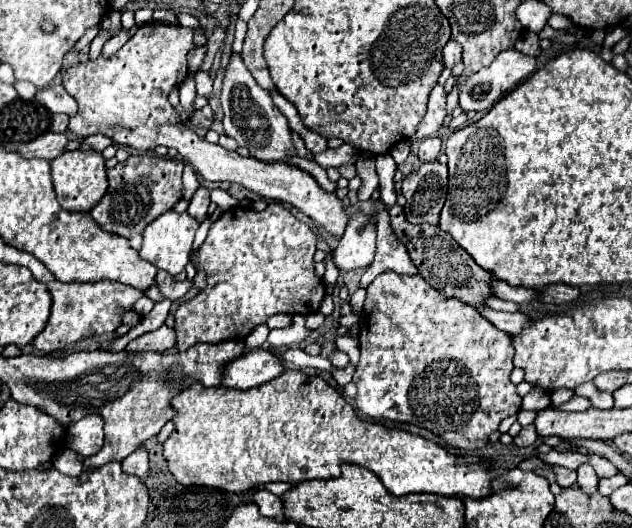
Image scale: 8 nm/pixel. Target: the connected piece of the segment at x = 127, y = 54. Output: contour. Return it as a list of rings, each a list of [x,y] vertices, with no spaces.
[[[151,21],[137,27],[135,35],[111,57],[99,55],[95,61],[77,63],[63,71],[63,87],[77,101],[77,115],[69,117],[69,131],[79,139],[101,133],[115,145],[125,145],[139,151],[155,149],[157,145],[177,149],[207,181],[239,183],[245,189],[257,193],[263,199],[283,201],[313,221],[321,223],[331,235],[341,237],[345,231],[345,211],[341,199],[335,193],[327,193],[305,171],[293,165],[263,163],[253,157],[241,157],[227,151],[221,145],[207,143],[191,127],[183,125],[183,119],[175,107],[167,101],[173,87],[179,87],[187,77],[187,53],[193,49],[193,29],[175,27]]]

